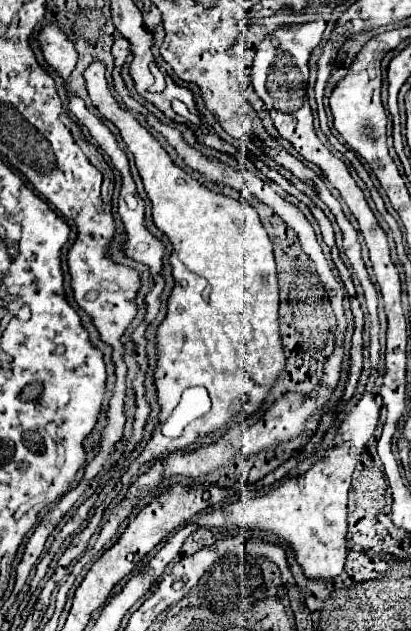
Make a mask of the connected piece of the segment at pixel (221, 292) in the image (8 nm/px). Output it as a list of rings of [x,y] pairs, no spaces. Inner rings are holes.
[[[92,63],[84,71],[88,95],[100,115],[118,127],[120,137],[134,153],[146,195],[152,201],[152,219],[156,227],[170,237],[174,247],[170,263],[176,287],[168,297],[168,315],[158,327],[158,363],[154,371],[158,403],[162,405],[162,411],[164,405],[172,409],[172,405],[180,403],[184,389],[202,385],[210,393],[212,409],[208,415],[190,425],[182,437],[166,438],[159,430],[154,431],[146,448],[122,475],[113,492],[95,509],[87,527],[73,538],[59,559],[53,576],[45,583],[38,599],[42,611],[48,609],[52,592],[67,576],[66,571],[73,559],[84,552],[90,537],[99,530],[104,511],[120,489],[130,485],[140,467],[153,457],[188,451],[194,441],[212,437],[218,429],[238,417],[250,419],[262,407],[286,367],[278,323],[278,281],[272,243],[258,219],[256,209],[240,199],[208,189],[204,183],[178,167],[156,137],[114,99],[104,73],[106,69],[102,63]]]

